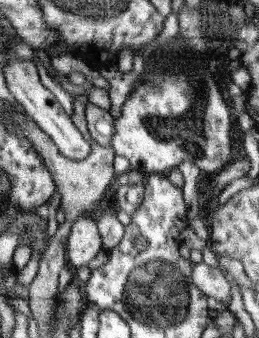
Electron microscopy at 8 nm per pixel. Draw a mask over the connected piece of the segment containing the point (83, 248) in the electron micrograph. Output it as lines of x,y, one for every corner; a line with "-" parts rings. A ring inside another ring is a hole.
77,218
67,237
67,262
75,267
89,264
101,250
101,237
91,218

